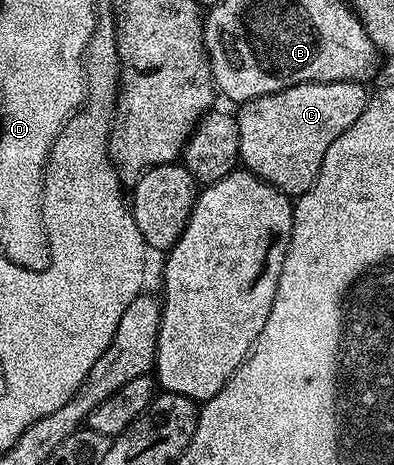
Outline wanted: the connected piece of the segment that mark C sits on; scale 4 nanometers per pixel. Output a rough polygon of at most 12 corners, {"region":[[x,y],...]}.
{"region":[[358,81],[243,102],[239,164],[288,197],[364,116]]}

